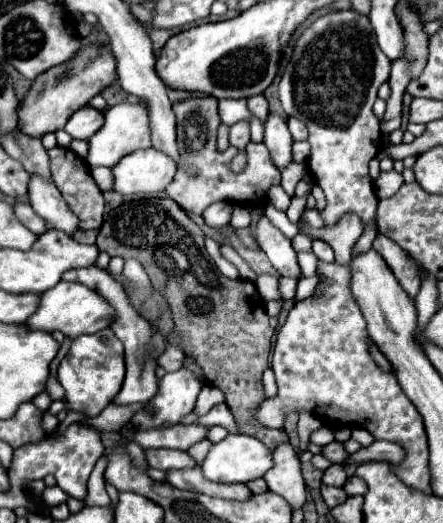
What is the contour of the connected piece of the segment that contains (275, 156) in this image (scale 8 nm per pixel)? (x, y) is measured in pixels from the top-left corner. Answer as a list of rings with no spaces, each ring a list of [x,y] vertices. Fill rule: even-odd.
[[[270,114],[264,122],[266,134],[264,144],[270,150],[270,160],[278,170],[284,170],[292,162],[292,136],[288,132],[286,122],[278,114]]]

